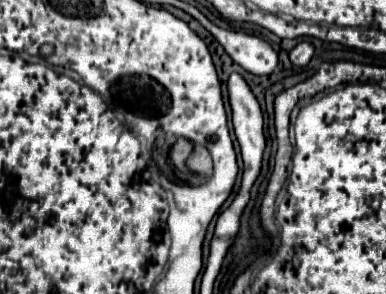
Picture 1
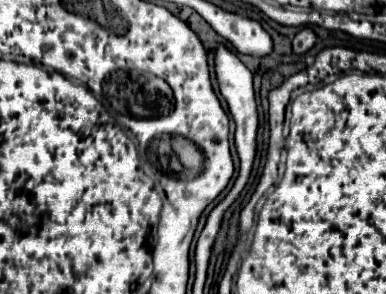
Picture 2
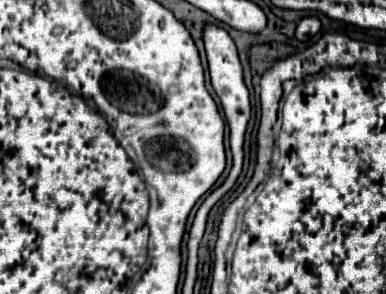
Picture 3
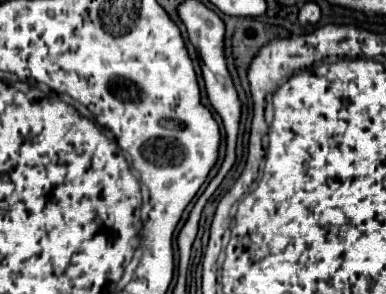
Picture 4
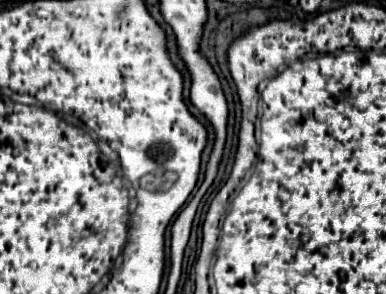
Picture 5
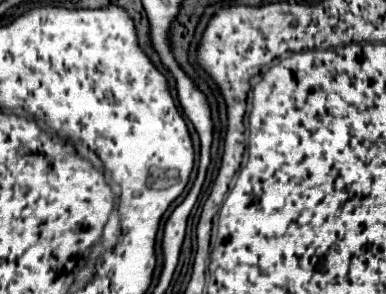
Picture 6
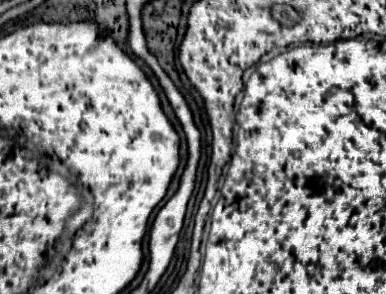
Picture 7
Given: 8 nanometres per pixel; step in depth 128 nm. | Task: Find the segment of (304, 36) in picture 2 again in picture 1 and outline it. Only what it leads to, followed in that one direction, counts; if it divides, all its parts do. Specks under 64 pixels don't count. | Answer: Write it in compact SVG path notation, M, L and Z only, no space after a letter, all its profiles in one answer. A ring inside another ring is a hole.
M298 42L292 50L290 50L290 60L294 66L306 66L310 62L314 54L314 46L310 42Z

